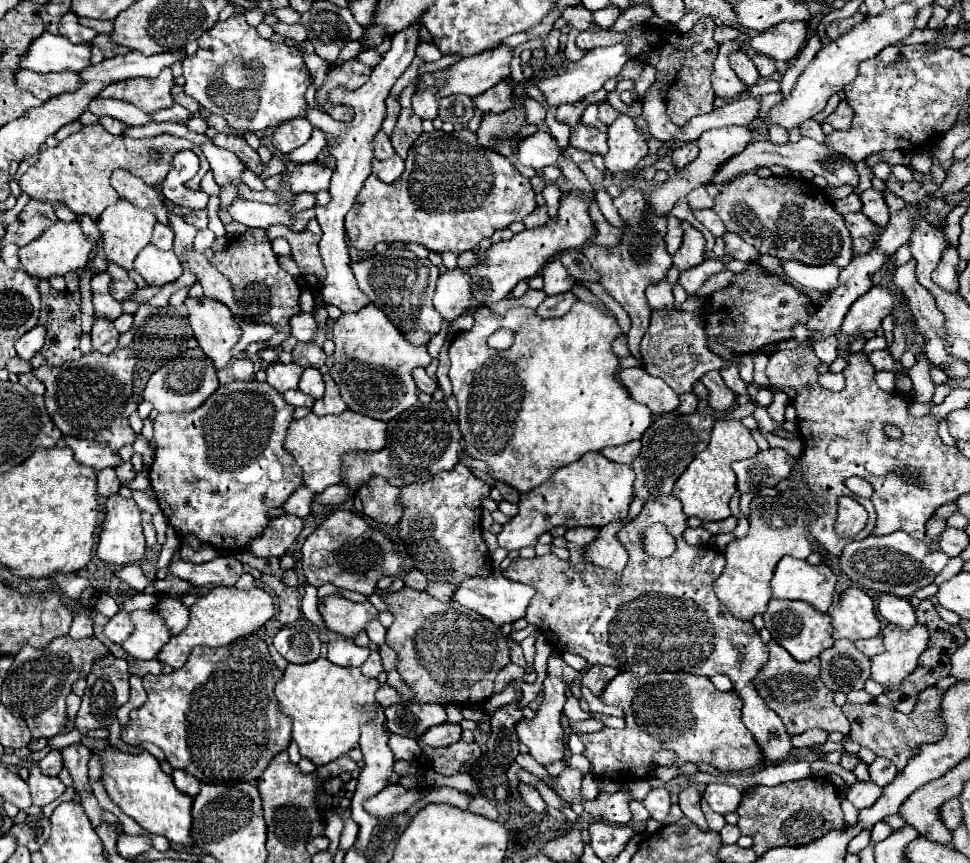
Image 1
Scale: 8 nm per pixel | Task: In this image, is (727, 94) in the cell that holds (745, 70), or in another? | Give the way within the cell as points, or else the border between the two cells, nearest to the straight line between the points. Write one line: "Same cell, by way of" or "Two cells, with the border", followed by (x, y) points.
Two cells, with the border (740, 49), (729, 53), (728, 60), (736, 76), (748, 87)

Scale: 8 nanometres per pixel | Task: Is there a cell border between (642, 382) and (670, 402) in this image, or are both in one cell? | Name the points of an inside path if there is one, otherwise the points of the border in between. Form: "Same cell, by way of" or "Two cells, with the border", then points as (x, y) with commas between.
Same cell, by way of (656, 391)

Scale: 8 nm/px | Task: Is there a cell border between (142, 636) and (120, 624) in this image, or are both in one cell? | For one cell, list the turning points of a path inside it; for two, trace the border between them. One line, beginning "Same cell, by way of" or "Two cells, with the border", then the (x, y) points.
Two cells, with the border (122, 645), (132, 635), (132, 632), (135, 628), (130, 614)

